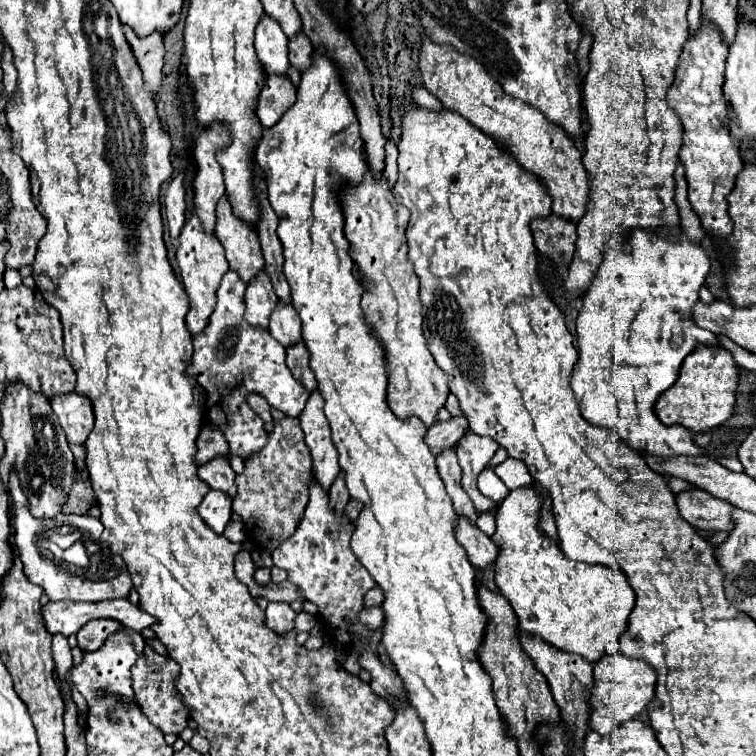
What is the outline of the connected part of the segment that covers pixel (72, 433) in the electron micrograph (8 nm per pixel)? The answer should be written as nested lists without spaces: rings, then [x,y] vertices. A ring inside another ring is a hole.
[[[71,392],[71,394],[57,394],[49,402],[61,422],[61,428],[67,434],[67,440],[83,444],[93,426],[93,408],[89,398]]]

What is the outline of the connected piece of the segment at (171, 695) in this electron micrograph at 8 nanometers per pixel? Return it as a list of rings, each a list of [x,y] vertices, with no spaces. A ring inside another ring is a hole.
[[[145,640],[143,656],[139,656],[135,666],[131,668],[131,674],[133,674],[133,690],[135,690],[137,704],[141,706],[143,714],[151,720],[151,724],[155,724],[163,734],[169,734],[169,732],[179,734],[181,730],[185,730],[191,712],[181,702],[181,694],[175,688],[175,680],[179,676],[179,664],[169,656],[157,654]]]

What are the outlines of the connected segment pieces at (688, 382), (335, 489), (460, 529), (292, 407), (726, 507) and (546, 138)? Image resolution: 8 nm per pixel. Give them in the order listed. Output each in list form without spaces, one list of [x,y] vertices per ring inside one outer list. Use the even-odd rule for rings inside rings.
[[[697,346],[697,350],[685,358],[677,382],[657,398],[655,416],[665,426],[681,424],[693,434],[709,432],[731,418],[737,380],[737,364],[729,350],[719,346]]]
[[[339,472],[337,474],[337,478],[335,478],[335,482],[331,484],[331,490],[329,490],[329,500],[331,500],[331,508],[335,510],[335,514],[337,516],[341,516],[343,514],[343,508],[345,508],[345,504],[349,502],[349,494],[347,494],[347,488],[343,486],[343,472]]]
[[[457,516],[455,538],[465,548],[467,558],[475,568],[483,570],[485,566],[495,562],[497,558],[495,542],[489,536],[485,536],[467,516]]]
[[[229,270],[215,292],[217,306],[209,324],[193,336],[193,370],[197,374],[197,382],[207,392],[205,424],[225,436],[229,444],[227,456],[239,456],[241,460],[249,460],[267,444],[263,420],[247,404],[249,394],[261,394],[271,408],[277,408],[291,418],[299,418],[309,398],[309,392],[287,370],[285,348],[275,342],[265,328],[255,328],[243,318],[245,288],[247,284],[239,274]]]
[[[691,488],[677,494],[677,508],[683,520],[699,530],[731,530],[731,510],[729,502],[723,502],[705,490]]]
[[[423,36],[421,40],[419,72],[423,78],[423,86],[443,104],[443,108],[457,112],[459,116],[475,124],[483,134],[495,138],[495,142],[507,148],[507,152],[525,172],[535,174],[543,182],[547,194],[551,194],[553,200],[551,210],[557,216],[577,222],[585,214],[589,178],[581,162],[583,154],[559,126],[547,122],[547,118],[531,104],[507,96],[499,82],[475,58],[457,52],[449,44],[437,44],[429,36]]]

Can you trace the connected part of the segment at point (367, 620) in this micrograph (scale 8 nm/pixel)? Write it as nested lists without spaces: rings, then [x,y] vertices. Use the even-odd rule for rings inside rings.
[[[380,606],[371,608],[365,607],[359,613],[359,620],[363,622],[370,630],[374,631],[383,626],[385,620],[384,612]]]

